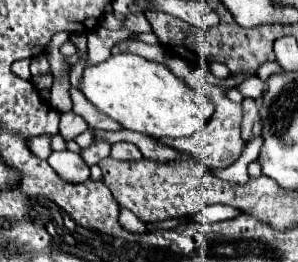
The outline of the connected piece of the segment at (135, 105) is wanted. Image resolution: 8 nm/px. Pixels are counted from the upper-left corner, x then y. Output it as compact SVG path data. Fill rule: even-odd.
M129 52L115 54L97 66L85 68L81 88L83 88L85 98L91 104L95 104L103 114L111 116L115 122L119 122L125 128L119 132L93 130L95 138L105 138L111 144L117 140L133 142L141 150L143 158L157 160L157 162L177 160L179 152L175 152L173 148L159 144L157 140L151 140L151 138L191 136L193 132L201 130L213 116L213 102L207 96L189 88L165 64L145 60L145 58L133 56ZM137 132L141 132L141 134L137 134ZM143 134L147 134L147 136L143 136Z

